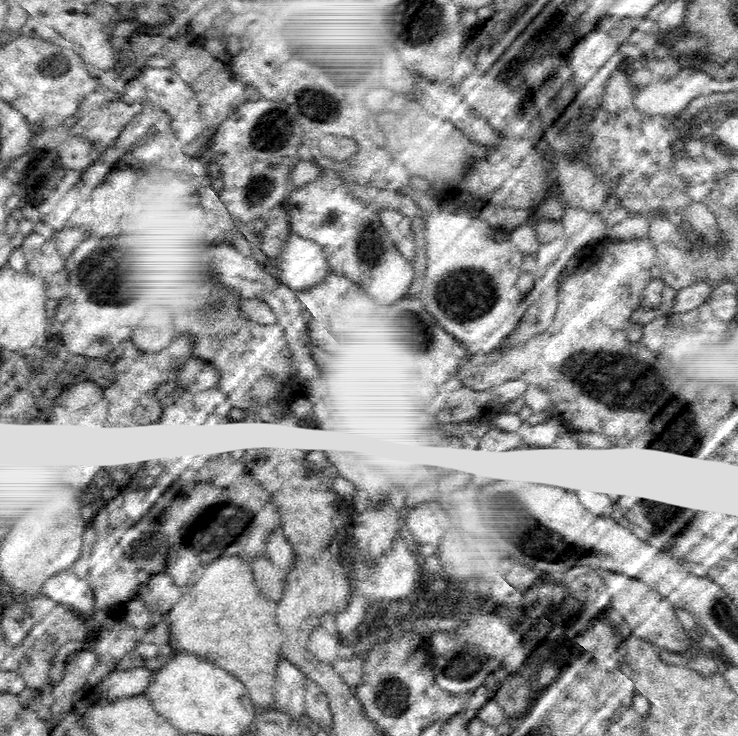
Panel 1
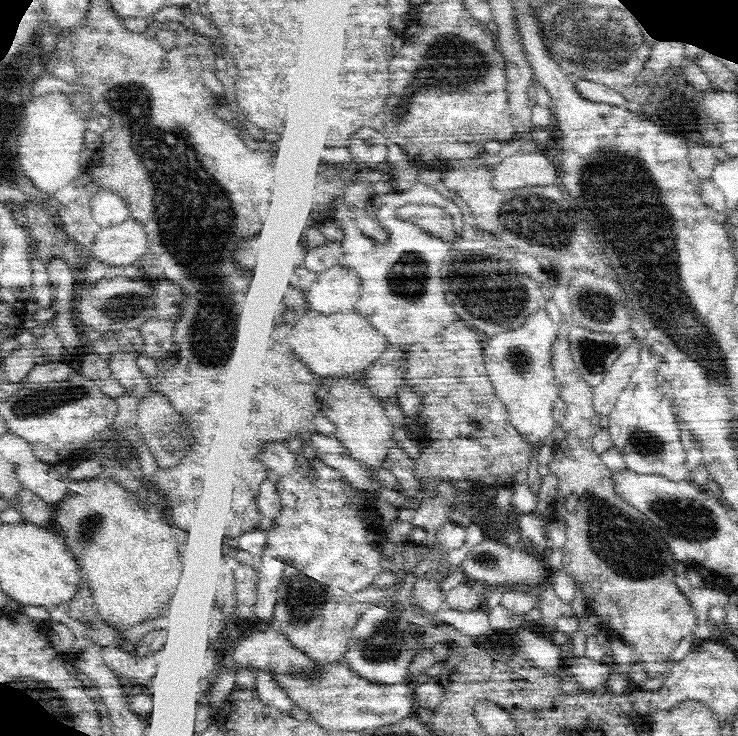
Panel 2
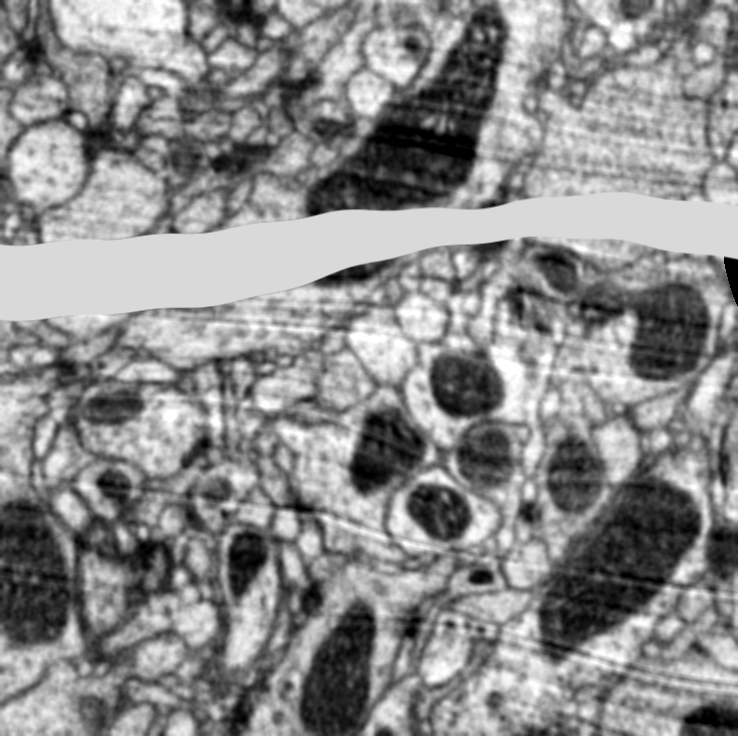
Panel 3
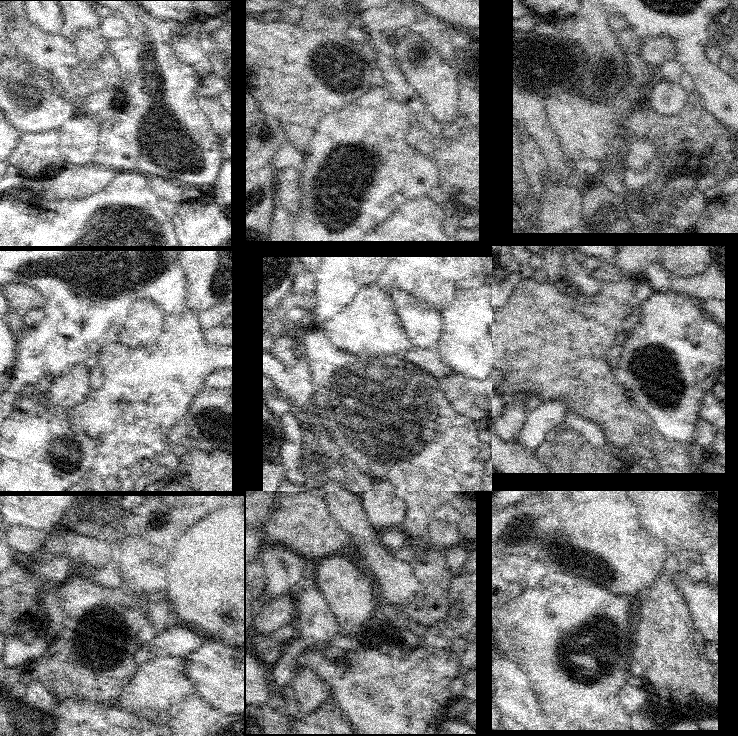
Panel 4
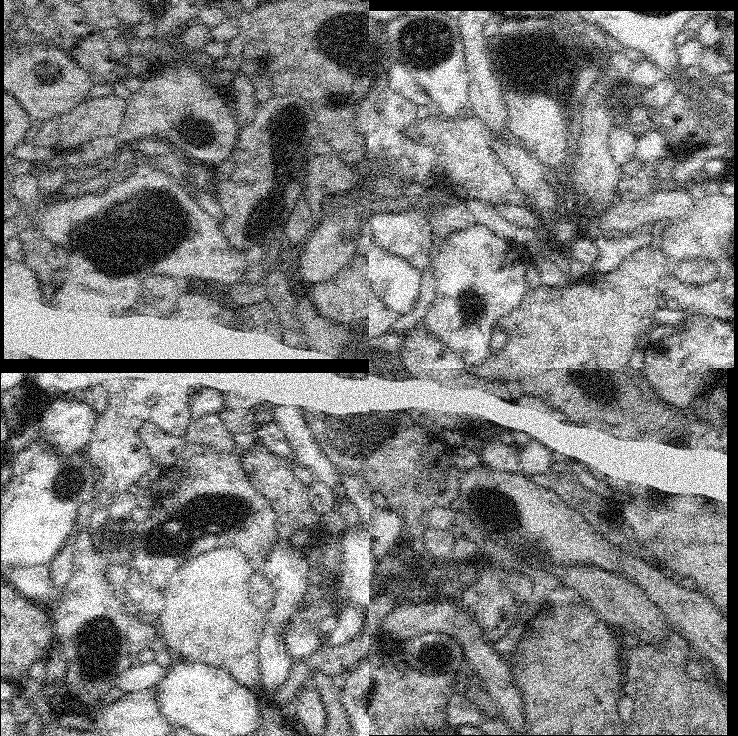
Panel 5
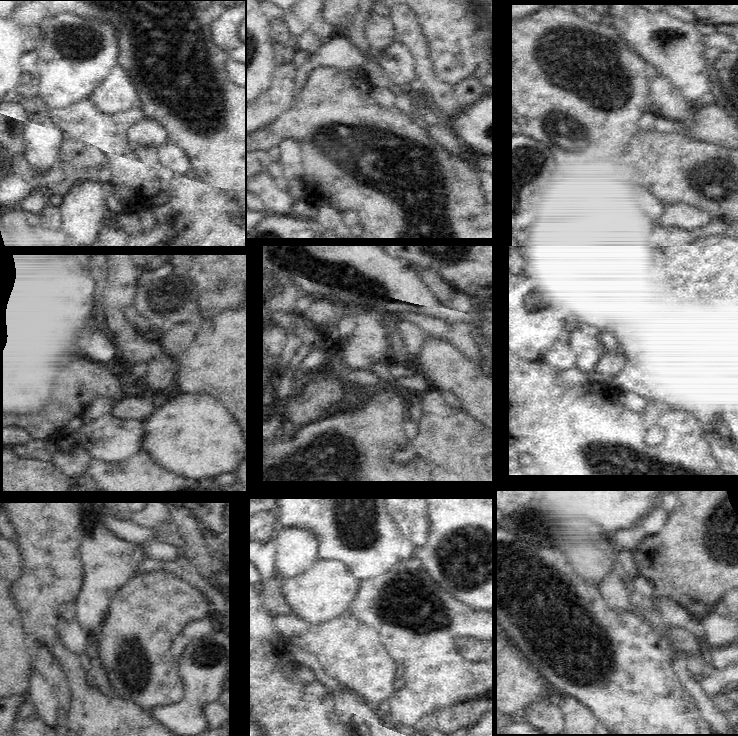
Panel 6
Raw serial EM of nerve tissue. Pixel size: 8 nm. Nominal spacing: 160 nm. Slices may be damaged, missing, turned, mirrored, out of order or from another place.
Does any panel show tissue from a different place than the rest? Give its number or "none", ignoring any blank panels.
none

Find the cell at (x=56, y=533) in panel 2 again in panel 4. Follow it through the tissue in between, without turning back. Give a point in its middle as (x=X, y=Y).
(x=234, y=682)

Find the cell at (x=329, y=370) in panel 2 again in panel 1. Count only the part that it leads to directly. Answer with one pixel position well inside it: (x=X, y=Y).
(x=339, y=305)

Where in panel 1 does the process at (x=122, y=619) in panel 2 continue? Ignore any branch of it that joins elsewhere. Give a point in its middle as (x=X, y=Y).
(x=223, y=617)

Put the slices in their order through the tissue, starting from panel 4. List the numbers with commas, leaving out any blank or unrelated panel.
4, 5, 1, 6, 3, 2

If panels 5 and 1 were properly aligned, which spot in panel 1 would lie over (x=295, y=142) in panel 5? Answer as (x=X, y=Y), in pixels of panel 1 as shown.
(x=279, y=140)

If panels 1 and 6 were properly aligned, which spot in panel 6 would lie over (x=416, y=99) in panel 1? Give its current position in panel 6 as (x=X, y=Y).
(x=674, y=125)

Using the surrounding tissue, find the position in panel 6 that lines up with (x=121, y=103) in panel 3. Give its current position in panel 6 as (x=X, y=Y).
(x=118, y=359)

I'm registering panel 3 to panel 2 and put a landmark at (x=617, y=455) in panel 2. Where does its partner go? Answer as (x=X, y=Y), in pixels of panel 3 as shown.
(x=405, y=634)

